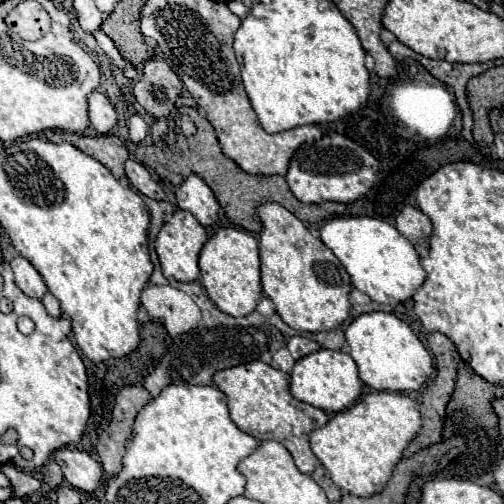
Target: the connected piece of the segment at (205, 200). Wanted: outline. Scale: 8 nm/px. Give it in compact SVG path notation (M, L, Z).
M191 174L175 192L177 206L191 212L203 226L211 226L219 216L219 202L213 190L197 176Z

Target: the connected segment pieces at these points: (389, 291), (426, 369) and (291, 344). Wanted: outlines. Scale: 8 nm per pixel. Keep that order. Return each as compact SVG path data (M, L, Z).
M379 217L331 218L321 226L321 240L341 260L353 286L379 304L399 304L409 300L425 282L427 272L421 266L413 244L399 230Z
M369 312L355 318L347 332L347 344L351 348L351 356L357 362L361 380L375 390L389 392L415 392L421 390L423 384L433 374L433 358L421 340L413 334L413 330L389 312Z
M293 336L293 338L287 342L287 348L289 348L291 356L293 356L295 360L299 360L299 358L311 354L311 352L317 352L321 346L319 346L317 342L313 342L313 340L305 338L305 336Z

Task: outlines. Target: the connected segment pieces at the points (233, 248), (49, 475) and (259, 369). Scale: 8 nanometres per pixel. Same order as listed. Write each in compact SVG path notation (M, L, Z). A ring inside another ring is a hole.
M219 228L203 246L199 256L201 284L213 304L229 316L247 316L263 296L259 278L259 242L251 232L239 228Z
M57 462L45 464L45 468L43 468L43 478L45 478L45 482L47 482L51 488L57 488L59 484L63 484L63 472L61 472L61 466L59 466Z
M255 360L249 364L241 364L241 366L217 372L213 382L217 388L221 388L227 394L231 418L243 432L251 434L261 442L263 440L281 442L291 452L297 468L303 474L311 474L315 470L319 460L309 446L309 434L315 428L323 428L329 416L323 410L293 398L293 394L289 392L289 374L271 368L261 360Z

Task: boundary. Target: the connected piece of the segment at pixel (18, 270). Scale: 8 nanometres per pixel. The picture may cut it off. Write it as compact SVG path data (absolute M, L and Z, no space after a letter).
M15 256L11 262L11 268L15 272L15 284L31 298L43 298L43 294L47 292L47 286L41 278L41 274L35 270L35 266L23 258L23 256Z

